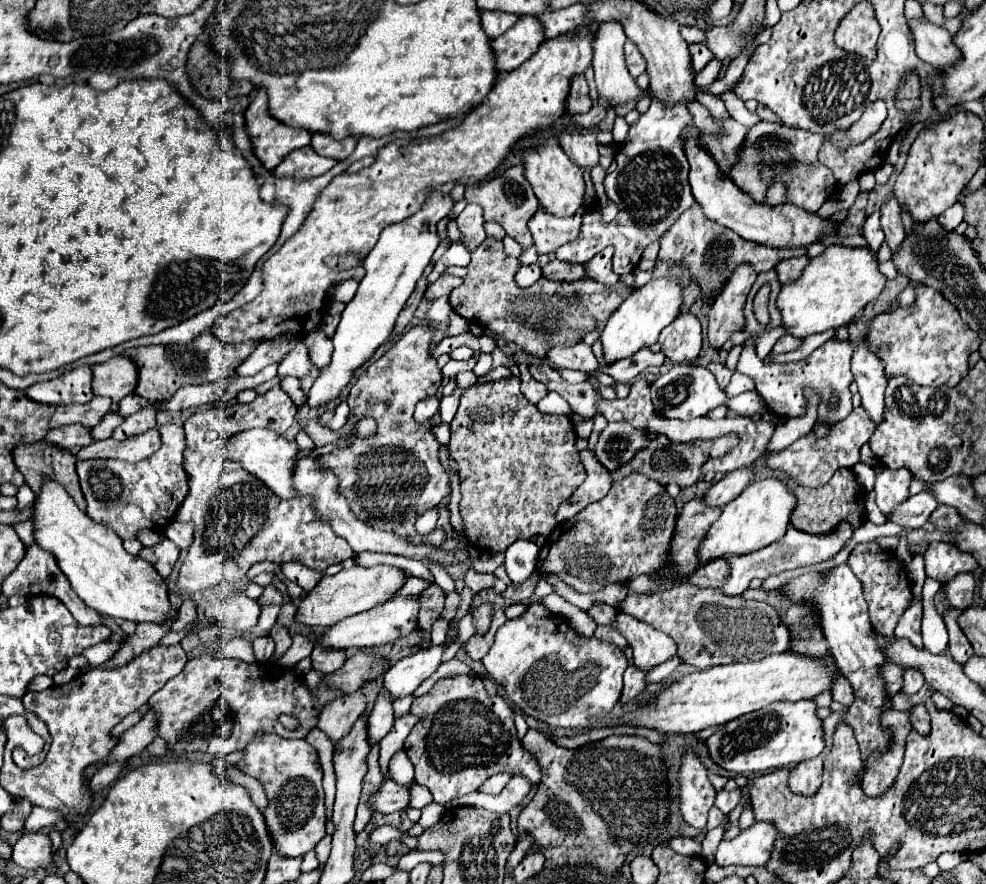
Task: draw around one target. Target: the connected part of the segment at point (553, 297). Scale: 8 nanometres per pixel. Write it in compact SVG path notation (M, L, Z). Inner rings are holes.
M488 237L472 253L468 269L470 273L466 275L464 283L450 295L452 309L472 323L482 323L482 327L492 331L494 335L514 341L524 351L540 359L544 359L546 351L554 345L576 345L586 333L604 329L608 317L630 293L630 289L624 283L608 287L596 283L594 279L584 279L578 283L562 283L562 281L548 281L544 277L538 279L538 283L534 283L532 287L520 289L514 281L514 275L520 269L520 261L508 257L504 253L502 241L492 237ZM562 293L574 293L574 297L580 297L580 301L570 303L568 299L562 297Z

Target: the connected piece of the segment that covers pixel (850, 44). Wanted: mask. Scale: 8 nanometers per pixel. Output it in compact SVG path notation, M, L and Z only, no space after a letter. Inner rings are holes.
M860 3L840 21L836 31L836 45L848 53L874 59L878 33L880 25L876 23L872 7L868 3Z

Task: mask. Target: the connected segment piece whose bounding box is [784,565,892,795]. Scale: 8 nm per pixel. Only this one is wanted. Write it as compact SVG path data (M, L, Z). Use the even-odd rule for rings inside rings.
M838 565L838 567L830 569L830 573L806 573L798 579L790 581L784 589L792 601L804 601L804 603L816 605L816 609L820 611L826 643L832 647L834 661L836 661L838 669L844 671L844 677L850 681L850 685L854 689L854 703L848 705L844 709L844 713L834 711L823 720L826 746L818 759L815 757L794 765L790 769L790 789L796 795L814 795L820 789L823 774L822 762L832 747L836 725L843 718L854 727L854 735L856 735L858 745L860 745L862 769L860 769L856 782L861 785L868 757L872 757L874 753L886 753L890 749L890 743L892 743L892 741L888 741L888 739L892 739L890 729L882 727L882 723L880 723L882 709L884 709L886 701L890 699L886 695L884 679L880 677L880 669L886 663L886 659L884 659L884 655L876 643L874 629L870 625L870 619L868 619L868 607L866 607L866 601L862 595L862 585L856 579L856 575L848 569L848 565Z

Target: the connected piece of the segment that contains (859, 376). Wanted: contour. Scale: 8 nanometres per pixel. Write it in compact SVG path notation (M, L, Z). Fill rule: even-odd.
M864 339L852 353L852 373L864 409L874 419L874 423L880 423L884 415L884 389L888 379L884 375L884 365L880 363L878 355L868 349Z

